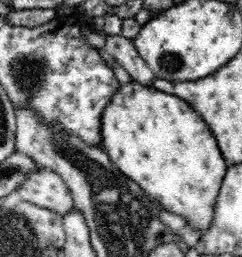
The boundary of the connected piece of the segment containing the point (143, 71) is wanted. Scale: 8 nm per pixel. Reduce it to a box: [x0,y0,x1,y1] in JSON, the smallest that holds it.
[104,36,154,87]

